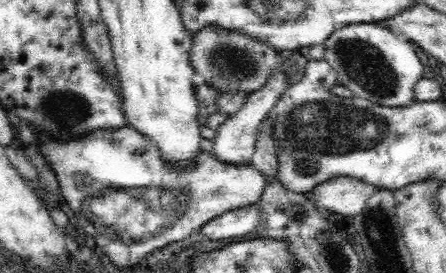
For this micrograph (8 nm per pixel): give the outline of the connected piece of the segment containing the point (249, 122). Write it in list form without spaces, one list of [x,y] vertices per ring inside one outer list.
[[[278,70],[275,72],[260,90],[251,92],[242,108],[234,114],[227,117],[226,122],[218,128],[212,138],[211,153],[218,160],[226,164],[246,164],[251,162],[252,154],[255,150],[255,142],[257,139],[257,127],[267,118],[267,114],[272,110],[272,107],[278,102],[282,93],[289,87],[290,76],[286,74],[287,70]]]

